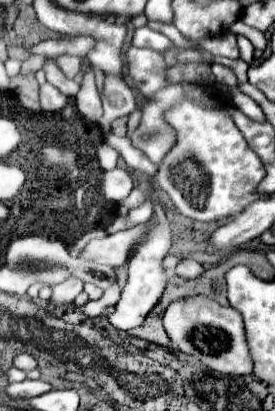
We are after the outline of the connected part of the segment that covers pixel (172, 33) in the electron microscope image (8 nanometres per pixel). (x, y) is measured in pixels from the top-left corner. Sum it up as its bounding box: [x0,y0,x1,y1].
[147,21,190,48]

